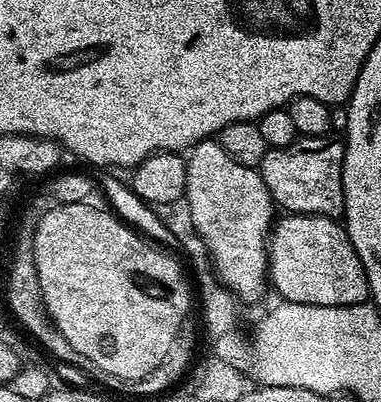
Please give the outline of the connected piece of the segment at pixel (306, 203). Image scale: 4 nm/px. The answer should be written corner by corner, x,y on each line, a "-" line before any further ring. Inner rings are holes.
321,135
317,139
299,137
286,147
270,147
259,168
274,204
282,212
295,215
325,215
340,220
345,214
343,165
345,145
340,138

